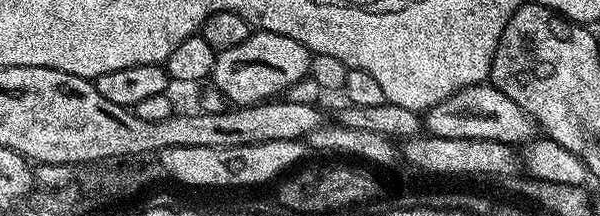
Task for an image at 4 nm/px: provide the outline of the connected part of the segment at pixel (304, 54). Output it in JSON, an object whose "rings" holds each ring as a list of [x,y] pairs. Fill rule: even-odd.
{"rings":[[[253,31],[238,47],[230,47],[216,54],[212,68],[211,84],[224,96],[225,102],[236,107],[256,105],[287,94],[294,83],[309,76],[313,54],[298,39],[290,39],[277,33]]]}

